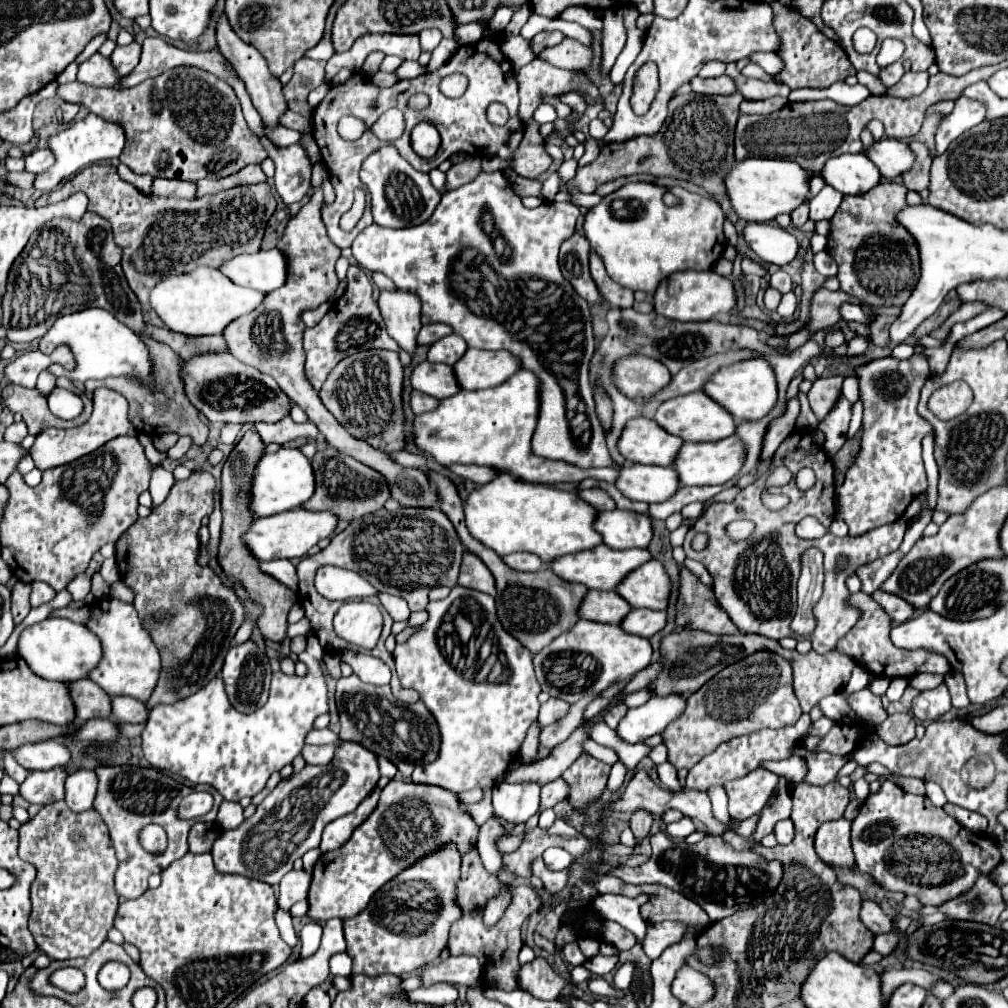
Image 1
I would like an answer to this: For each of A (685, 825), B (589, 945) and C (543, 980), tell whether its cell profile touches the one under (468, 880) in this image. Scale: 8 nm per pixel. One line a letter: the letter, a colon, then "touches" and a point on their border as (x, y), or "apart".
A: apart
B: apart
C: touches (518, 977)

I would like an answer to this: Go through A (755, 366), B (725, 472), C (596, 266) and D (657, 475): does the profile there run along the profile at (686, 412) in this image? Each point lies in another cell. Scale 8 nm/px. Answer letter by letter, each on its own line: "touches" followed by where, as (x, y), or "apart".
A: touches (719, 406)
B: touches (709, 441)
C: apart
D: apart

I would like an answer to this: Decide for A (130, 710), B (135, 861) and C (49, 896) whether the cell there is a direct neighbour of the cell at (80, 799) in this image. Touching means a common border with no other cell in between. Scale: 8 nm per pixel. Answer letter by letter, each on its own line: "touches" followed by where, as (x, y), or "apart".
A: apart
B: touches (96, 788)
C: touches (75, 810)

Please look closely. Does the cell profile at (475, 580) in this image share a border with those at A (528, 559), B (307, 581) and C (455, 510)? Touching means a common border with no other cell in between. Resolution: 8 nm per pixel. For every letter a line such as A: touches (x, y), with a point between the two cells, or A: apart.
A: apart
B: touches (459, 567)
C: touches (485, 566)

